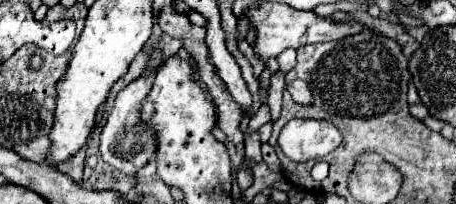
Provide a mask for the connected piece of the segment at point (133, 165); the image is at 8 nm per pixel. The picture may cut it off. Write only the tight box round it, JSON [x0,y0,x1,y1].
[99,73,155,175]

